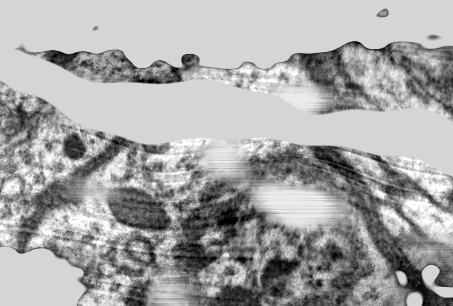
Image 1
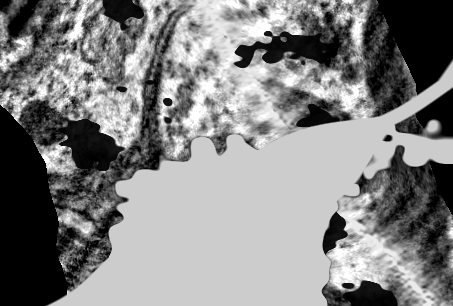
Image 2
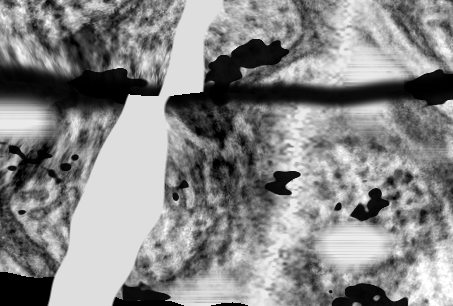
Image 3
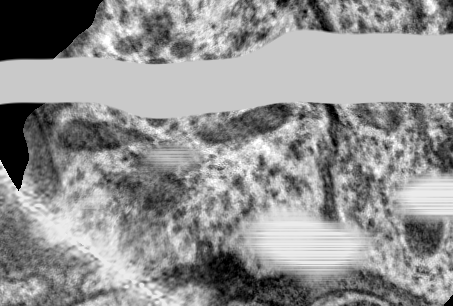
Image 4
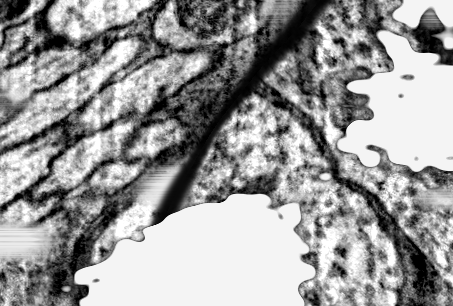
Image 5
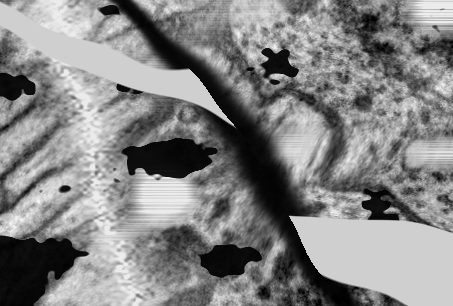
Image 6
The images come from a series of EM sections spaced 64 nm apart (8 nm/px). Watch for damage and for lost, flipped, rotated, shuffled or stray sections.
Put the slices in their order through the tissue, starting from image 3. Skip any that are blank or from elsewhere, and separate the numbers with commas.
3, 1, 6, 4, 5, 2

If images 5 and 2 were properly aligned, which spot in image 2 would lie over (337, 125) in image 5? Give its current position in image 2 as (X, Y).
(135, 38)

